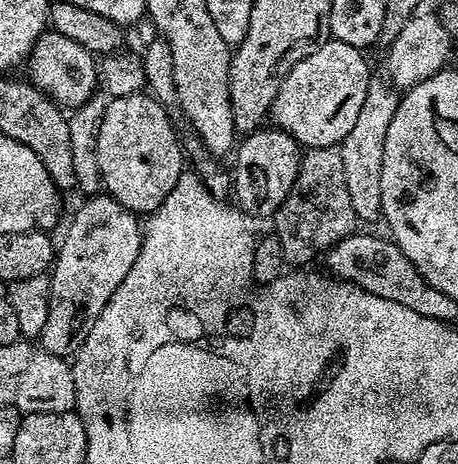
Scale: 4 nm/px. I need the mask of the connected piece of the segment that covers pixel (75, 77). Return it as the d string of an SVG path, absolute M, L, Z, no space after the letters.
M46 30L35 42L27 61L28 68L28 79L33 87L40 88L65 110L75 109L87 102L99 88L99 64L93 53L79 46L79 42L71 42L71 38L63 38L63 34L52 30Z

